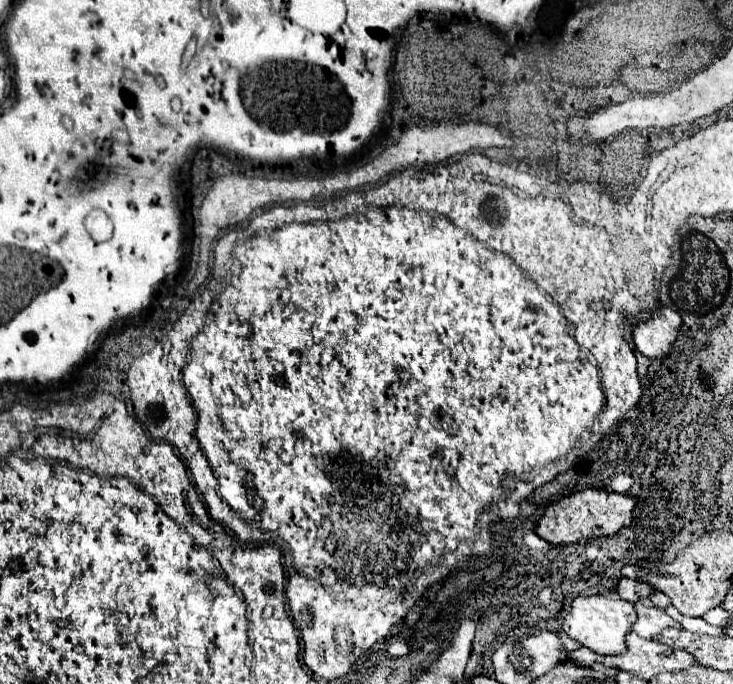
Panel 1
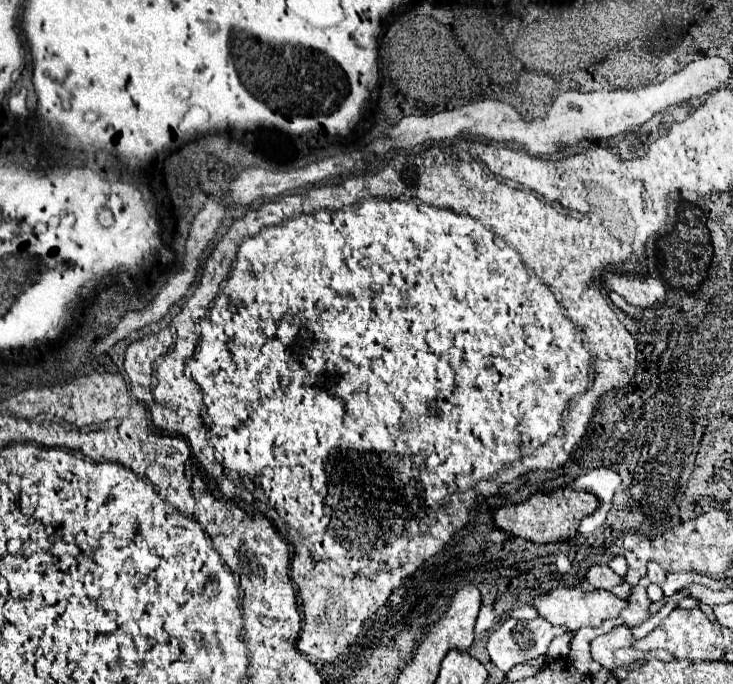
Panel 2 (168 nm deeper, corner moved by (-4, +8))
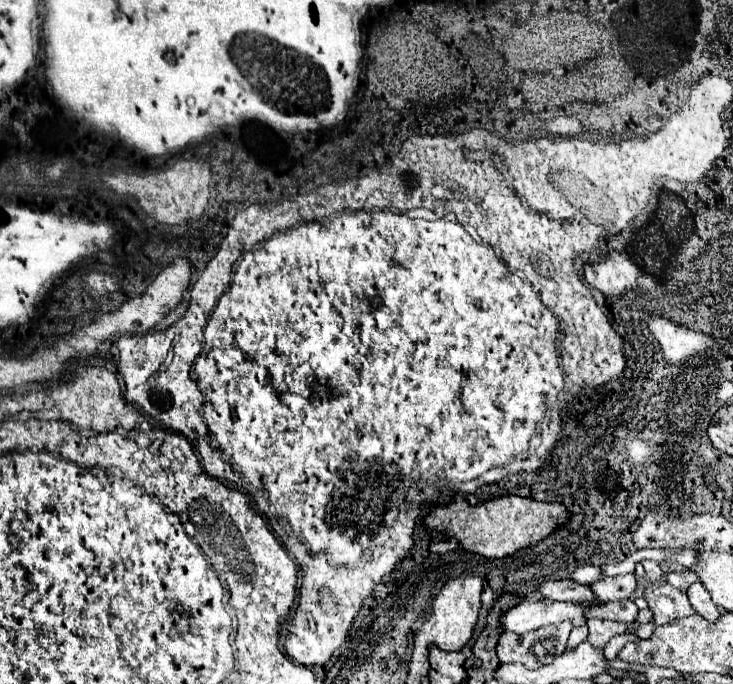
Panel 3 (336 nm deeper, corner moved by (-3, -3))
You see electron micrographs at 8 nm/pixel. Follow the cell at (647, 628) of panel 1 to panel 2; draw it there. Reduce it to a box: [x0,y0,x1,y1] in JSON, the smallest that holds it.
[620,585,652,627]

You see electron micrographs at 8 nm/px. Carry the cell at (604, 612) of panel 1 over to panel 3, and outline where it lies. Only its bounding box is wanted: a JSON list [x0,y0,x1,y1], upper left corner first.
[501,600,589,634]

